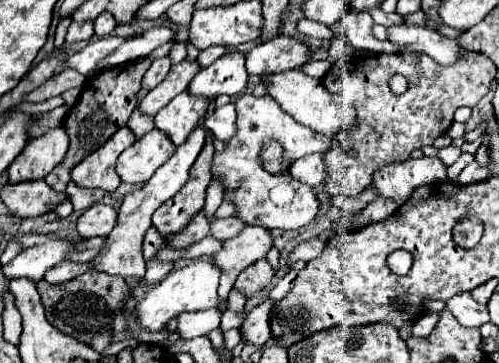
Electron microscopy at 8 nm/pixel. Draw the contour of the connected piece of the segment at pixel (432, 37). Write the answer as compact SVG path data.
M406 21L402 25L388 27L388 41L402 47L402 51L424 51L438 63L454 63L464 53L456 39L446 39L438 31L410 25Z

